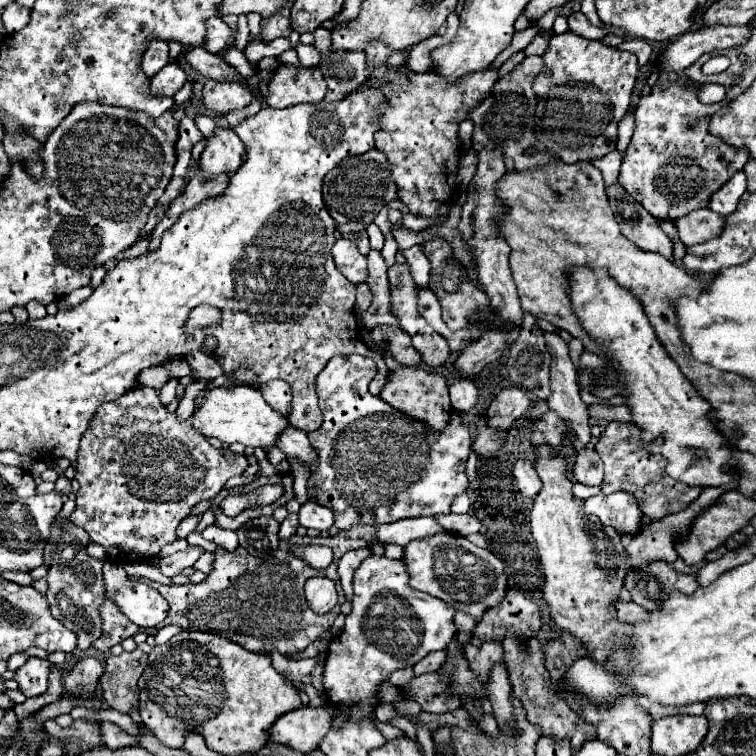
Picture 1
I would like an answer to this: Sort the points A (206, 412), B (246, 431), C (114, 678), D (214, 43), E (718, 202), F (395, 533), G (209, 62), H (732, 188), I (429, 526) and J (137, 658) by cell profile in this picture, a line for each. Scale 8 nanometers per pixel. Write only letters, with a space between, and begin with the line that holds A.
A B
C J
D
E H
F I
G

